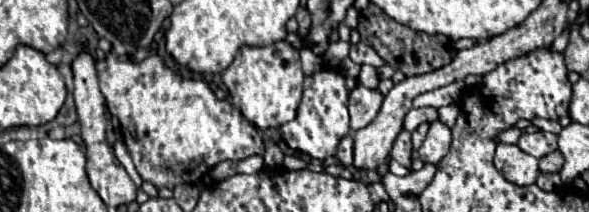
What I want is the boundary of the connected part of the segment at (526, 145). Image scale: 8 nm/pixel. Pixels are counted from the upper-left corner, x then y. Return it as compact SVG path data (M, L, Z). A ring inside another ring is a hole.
M536 131L536 133L522 133L522 137L518 139L516 143L524 153L536 157L536 159L542 159L544 155L556 151L556 135L554 133L542 133L542 131Z

